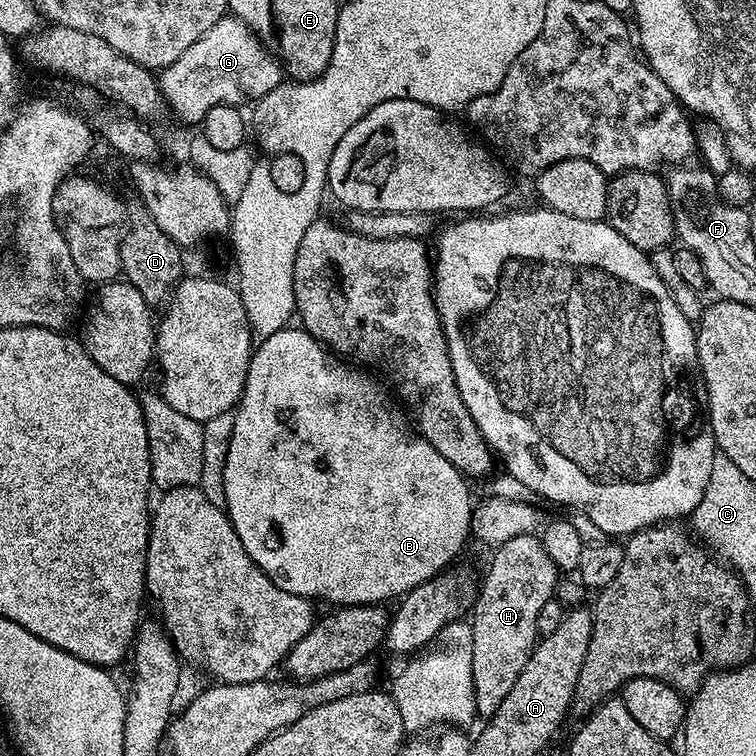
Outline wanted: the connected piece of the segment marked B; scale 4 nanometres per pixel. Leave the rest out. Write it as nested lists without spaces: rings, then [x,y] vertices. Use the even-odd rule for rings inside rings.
[[[284,327],[255,345],[252,361],[248,363],[244,392],[240,395],[240,402],[231,417],[232,433],[228,436],[228,449],[224,452],[222,504],[246,554],[250,554],[252,561],[279,588],[290,594],[315,598],[317,601],[329,600],[332,606],[383,605],[388,602],[384,600],[395,601],[397,598],[402,598],[422,582],[440,575],[451,565],[448,563],[463,550],[464,543],[470,540],[474,511],[474,499],[472,500],[471,494],[468,493],[469,481],[457,468],[450,466],[450,462],[446,462],[446,458],[442,458],[442,454],[438,454],[438,450],[434,450],[430,442],[424,440],[406,416],[404,421],[403,415],[405,416],[405,413],[398,407],[389,389],[375,375],[369,374],[363,367],[345,362],[310,333],[304,331],[303,327]]]

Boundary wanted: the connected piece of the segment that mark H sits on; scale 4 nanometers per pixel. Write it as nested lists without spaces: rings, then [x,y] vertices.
[[[536,534],[512,538],[510,542],[499,545],[495,549],[492,561],[488,564],[488,573],[479,585],[476,602],[472,606],[472,677],[476,691],[476,711],[481,717],[489,718],[502,706],[502,698],[510,694],[514,682],[518,682],[518,674],[522,674],[522,666],[530,658],[532,649],[538,643],[536,623],[540,617],[542,606],[550,602],[556,594],[558,569],[554,561],[547,556],[541,537]]]

